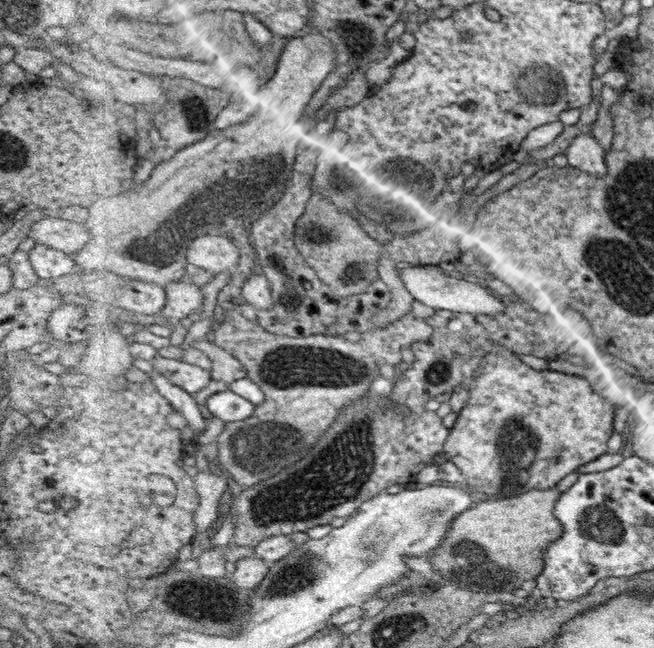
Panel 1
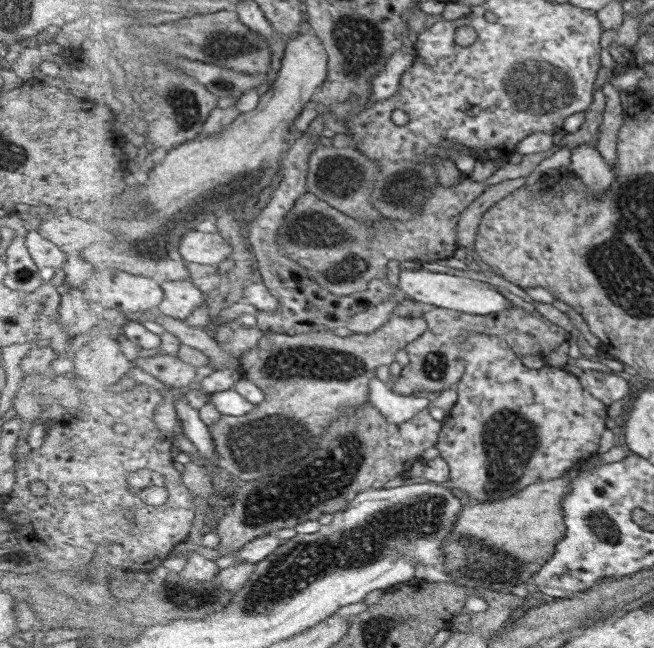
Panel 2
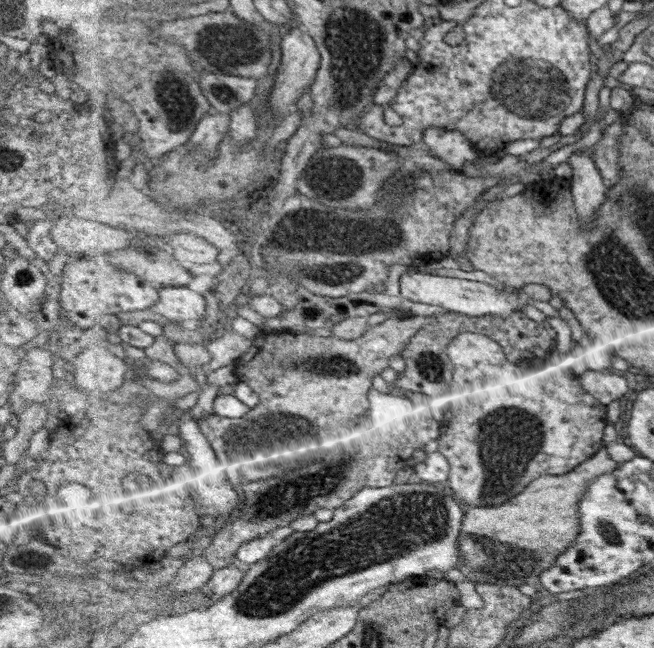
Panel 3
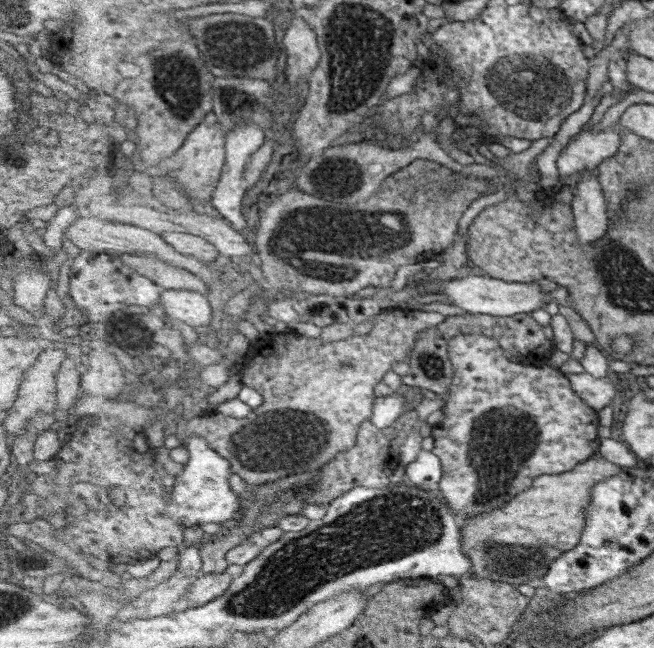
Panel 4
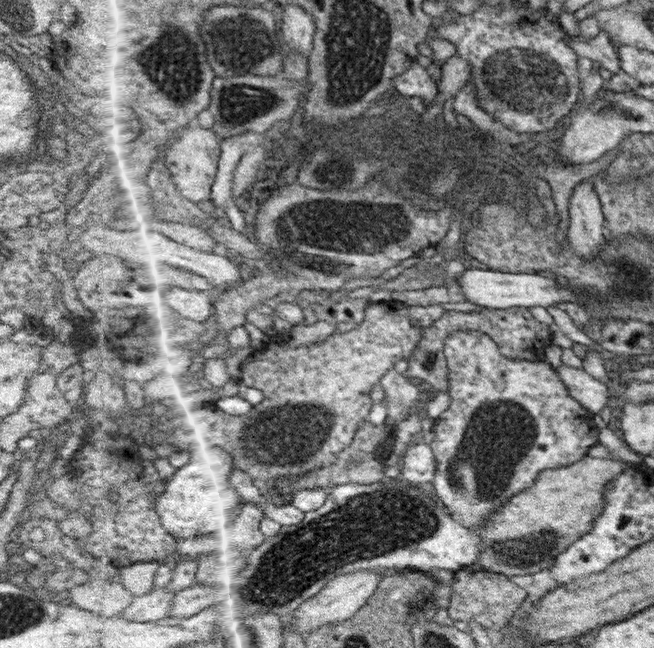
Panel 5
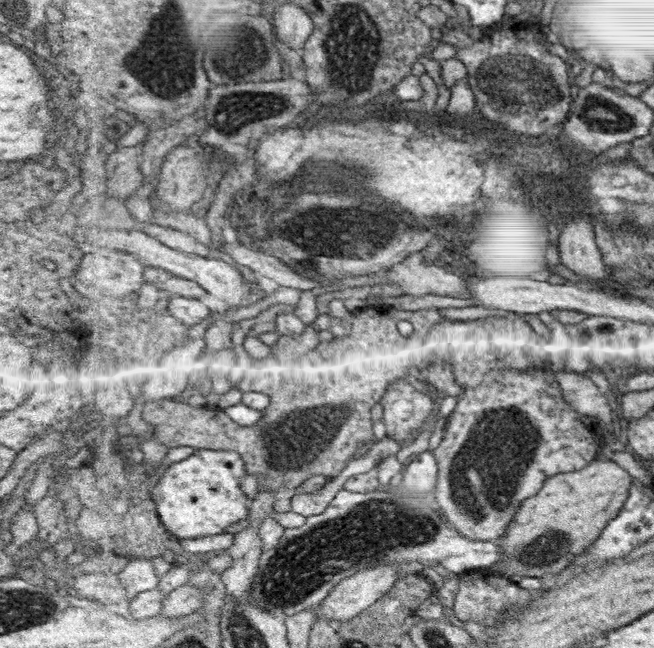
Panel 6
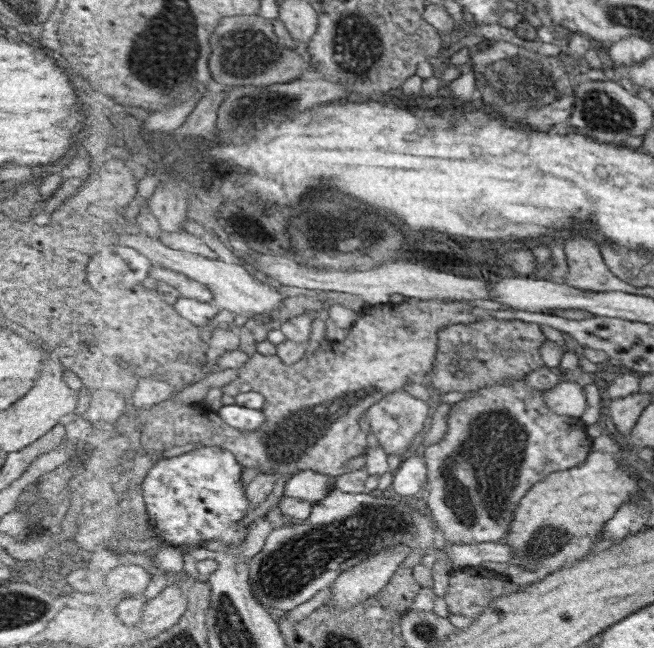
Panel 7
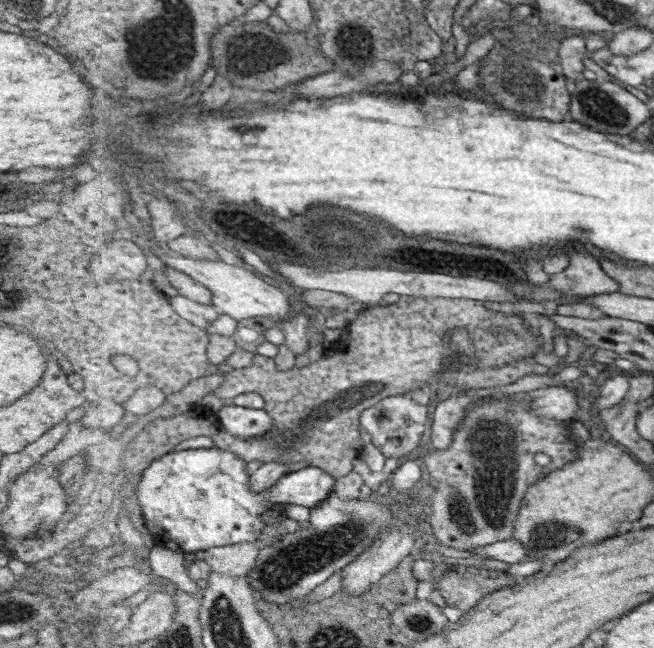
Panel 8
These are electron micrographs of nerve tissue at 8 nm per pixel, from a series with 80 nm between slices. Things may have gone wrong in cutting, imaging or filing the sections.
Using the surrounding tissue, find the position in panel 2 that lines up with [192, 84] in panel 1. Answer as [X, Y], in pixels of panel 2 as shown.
[188, 81]

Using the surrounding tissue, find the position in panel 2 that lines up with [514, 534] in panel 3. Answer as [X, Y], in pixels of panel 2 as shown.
[510, 535]

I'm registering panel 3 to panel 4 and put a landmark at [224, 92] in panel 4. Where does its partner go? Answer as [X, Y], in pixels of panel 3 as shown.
[220, 93]

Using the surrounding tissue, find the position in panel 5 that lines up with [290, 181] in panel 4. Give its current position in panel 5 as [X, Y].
[289, 175]

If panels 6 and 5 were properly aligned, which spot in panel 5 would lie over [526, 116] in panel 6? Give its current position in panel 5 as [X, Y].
[531, 110]

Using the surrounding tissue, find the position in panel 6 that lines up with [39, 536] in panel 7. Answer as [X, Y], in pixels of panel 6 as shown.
[45, 536]

